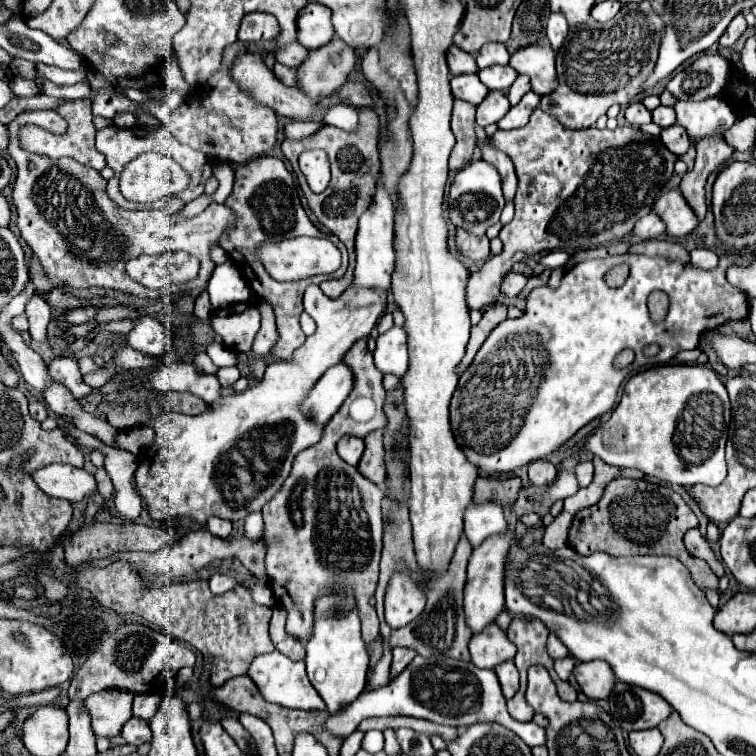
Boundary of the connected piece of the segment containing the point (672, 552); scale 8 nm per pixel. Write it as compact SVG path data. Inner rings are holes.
M615 478L607 484L601 500L595 506L583 508L575 514L573 524L569 528L567 544L583 556L589 556L593 552L607 552L611 556L631 556L631 554L667 554L667 556L675 556L689 568L689 572L693 574L693 580L695 580L697 586L701 586L703 590L715 590L719 594L719 578L713 574L713 570L707 566L705 560L699 560L699 558L691 556L683 546L683 534L689 528L695 528L697 524L699 524L697 516L693 514L693 510L685 504L685 500L675 490L671 490L667 486L653 484L649 480Z

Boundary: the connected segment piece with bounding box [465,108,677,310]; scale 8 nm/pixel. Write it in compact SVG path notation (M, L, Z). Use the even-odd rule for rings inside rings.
M537 108L531 114L527 126L517 130L497 130L489 140L497 150L505 152L513 164L519 178L519 190L515 196L515 218L501 228L499 238L503 242L503 252L499 256L489 258L477 272L469 274L469 282L465 286L465 302L469 310L485 310L489 304L497 302L501 292L501 280L511 270L511 266L527 256L551 250L579 250L579 248L593 248L605 246L613 240L623 240L631 234L635 222L649 214L657 188L661 188L673 174L673 164L677 160L659 138L643 134L639 128L629 124L617 126L615 130L599 130L599 128L585 128L585 130L569 130L563 128L553 116L545 114Z

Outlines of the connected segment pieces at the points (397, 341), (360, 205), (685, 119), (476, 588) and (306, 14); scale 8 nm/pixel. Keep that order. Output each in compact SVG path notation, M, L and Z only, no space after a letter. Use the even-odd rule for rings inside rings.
M393 326L389 332L379 334L373 358L375 358L375 366L379 372L395 374L401 378L405 370L409 368L405 330L399 326Z
M361 108L359 110L359 126L357 132L345 132L339 130L337 126L329 126L323 124L315 134L311 134L305 140L283 140L281 150L285 154L285 158L289 158L299 186L307 198L309 208L313 210L313 214L317 216L317 220L335 236L339 236L339 240L347 246L349 250L349 268L343 274L343 278L339 280L331 280L331 282L321 282L321 290L329 296L329 298L337 298L343 294L343 290L349 286L351 278L353 278L353 238L357 234L357 220L359 216L371 206L373 194L375 194L375 186L377 186L377 174L379 174L379 150L377 150L377 138L379 136L379 118L371 108ZM313 148L321 148L327 152L329 160L331 160L331 182L327 186L325 192L315 194L309 190L305 176L299 170L297 158L303 150L313 150Z
M715 96L703 102L677 102L675 112L677 124L687 130L693 144L699 138L729 130L737 120L737 114L729 106L729 102L719 100Z
M509 530L503 536L491 536L487 538L479 548L473 550L467 566L467 584L463 590L463 610L465 610L465 622L471 628L473 634L481 632L485 626L495 622L497 614L501 614L501 608L505 608L505 596L503 596L503 566L509 552L509 546L517 540L515 532Z
M309 2L297 16L297 40L307 48L321 48L333 38L331 12L317 2Z

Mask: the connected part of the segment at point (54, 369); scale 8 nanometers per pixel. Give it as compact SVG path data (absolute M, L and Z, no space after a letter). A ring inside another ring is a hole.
M53 360L48 365L48 372L54 380L61 382L73 394L73 398L81 400L83 396L91 394L91 388L83 382L77 360Z

